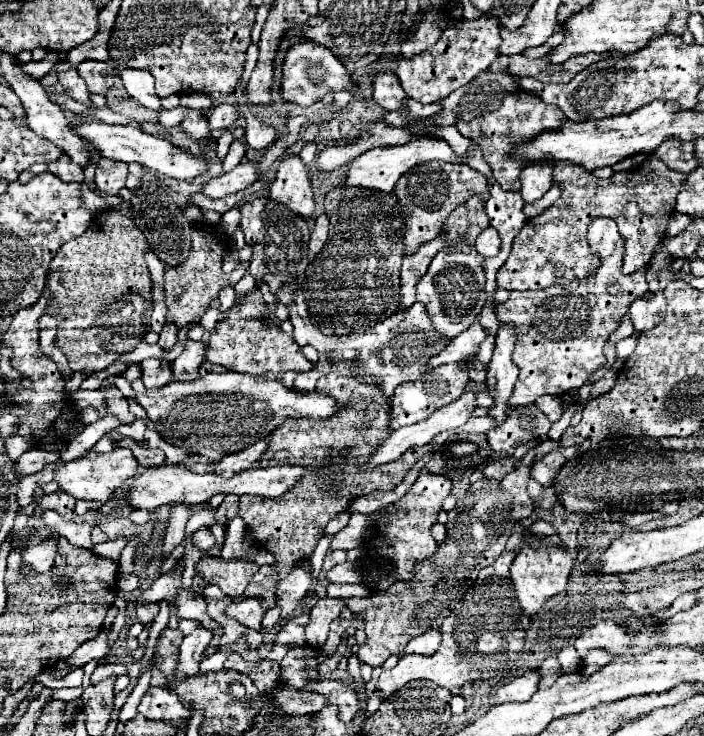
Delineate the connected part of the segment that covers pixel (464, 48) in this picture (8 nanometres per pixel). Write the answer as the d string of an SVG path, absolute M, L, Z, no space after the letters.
M483 15L477 21L451 21L447 29L443 29L439 41L420 55L411 59L401 59L395 65L395 73L401 79L401 87L407 97L421 103L435 103L447 97L451 91L473 81L481 71L489 69L493 59L499 55L501 35L497 17Z

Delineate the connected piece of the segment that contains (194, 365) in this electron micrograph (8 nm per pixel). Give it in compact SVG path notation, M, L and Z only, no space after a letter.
M201 341L185 343L183 353L171 363L173 379L175 381L193 381L199 377L199 367L205 361L205 345Z

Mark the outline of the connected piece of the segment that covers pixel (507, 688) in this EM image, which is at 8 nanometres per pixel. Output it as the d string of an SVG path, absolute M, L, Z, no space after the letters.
M525 671L521 677L515 677L505 685L497 685L493 697L495 705L509 703L509 701L529 701L531 695L537 691L537 683L539 683L539 673Z

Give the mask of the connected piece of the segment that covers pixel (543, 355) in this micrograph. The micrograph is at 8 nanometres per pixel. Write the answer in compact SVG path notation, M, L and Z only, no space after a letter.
M599 217L589 225L591 250L601 262L595 275L541 291L511 291L507 303L497 307L497 319L511 321L515 333L519 333L519 345L515 347L519 379L509 399L513 407L531 405L541 395L563 395L587 383L589 375L605 365L603 345L619 327L631 301L647 293L646 267L631 275L621 272L625 241L615 224L612 219Z

